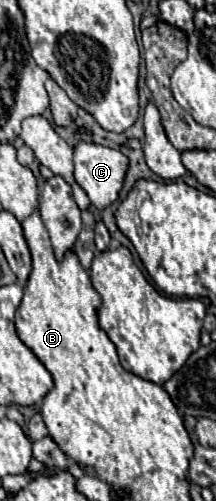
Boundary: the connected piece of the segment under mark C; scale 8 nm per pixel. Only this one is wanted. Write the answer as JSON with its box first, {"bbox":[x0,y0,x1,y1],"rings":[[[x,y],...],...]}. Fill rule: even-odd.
{"bbox":[74,141,128,209],"rings":[[[78,141],[74,145],[74,167],[76,167],[74,169],[76,183],[88,193],[94,207],[104,209],[118,199],[118,193],[122,189],[124,175],[126,175],[126,169],[128,169],[128,159],[126,159],[126,155],[122,155],[116,149],[96,145],[96,143],[90,143],[90,141]]]}

